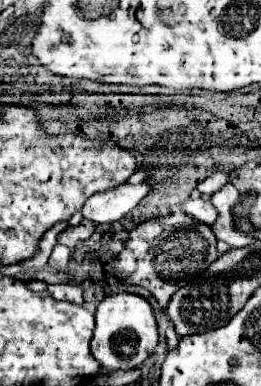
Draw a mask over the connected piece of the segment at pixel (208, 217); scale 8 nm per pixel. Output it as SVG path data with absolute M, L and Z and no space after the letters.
M192 201L192 203L198 205L198 207L188 207L186 211L188 211L194 219L204 221L204 223L208 223L208 225L212 225L212 223L218 219L218 211L216 211L216 207L214 207L212 203L202 203L202 201Z

